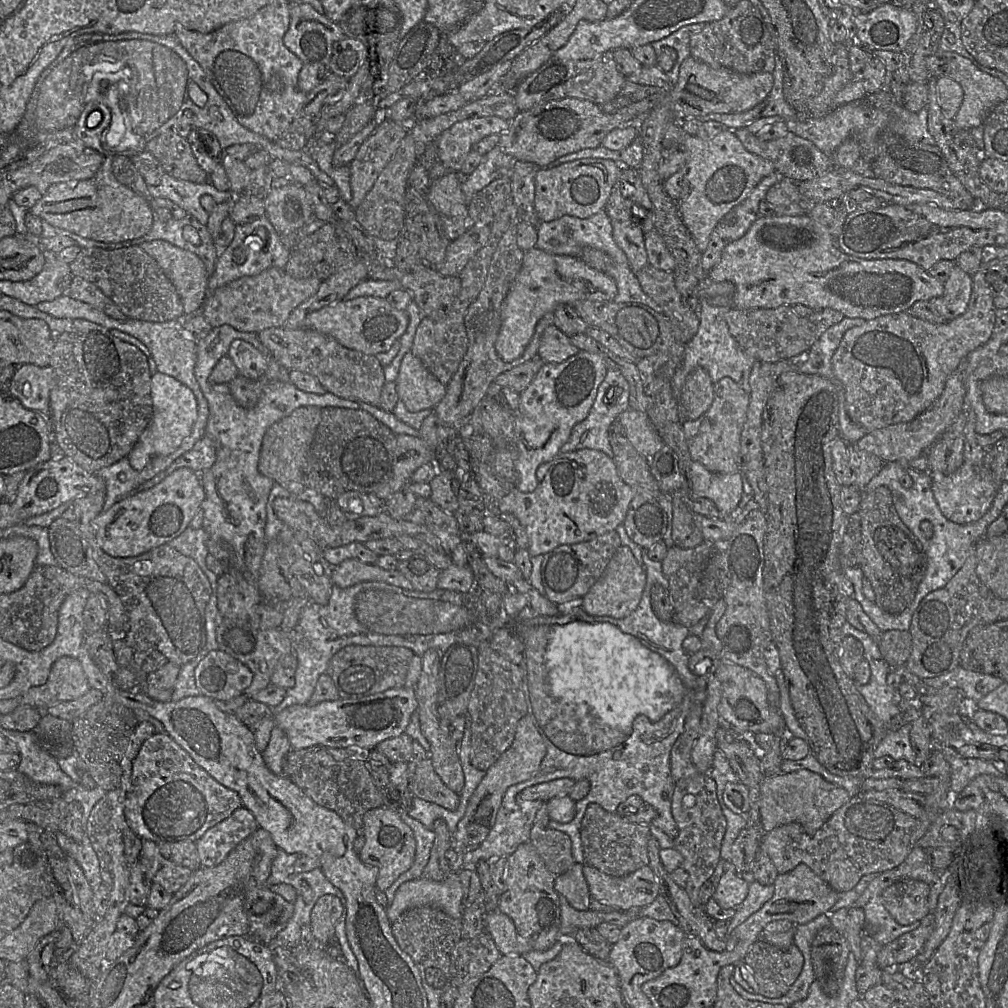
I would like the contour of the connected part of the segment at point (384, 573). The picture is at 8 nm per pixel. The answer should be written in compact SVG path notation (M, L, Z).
M356 558L344 560L333 567L331 581L333 585L340 588L348 588L362 582L378 581L414 591L411 582L397 569L384 570L375 564L362 563Z

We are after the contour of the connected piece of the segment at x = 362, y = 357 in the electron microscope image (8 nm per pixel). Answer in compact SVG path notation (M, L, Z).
M273 327L257 333L257 336L270 355L285 369L298 370L312 375L326 392L340 398L359 399L379 407L385 378L383 366L379 364L374 355L346 348L334 338L311 328Z

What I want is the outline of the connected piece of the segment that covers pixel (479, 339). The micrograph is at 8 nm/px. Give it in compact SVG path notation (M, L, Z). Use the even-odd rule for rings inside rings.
M517 223L511 225L502 235L492 256L483 288L475 301L469 306L465 315L465 328L468 339L467 351L457 371L446 385L446 392L441 401L433 408L433 412L444 422L457 425L467 417L473 409L486 397L489 385L501 373L532 360L538 356L541 337L547 327L554 324L554 314L545 314L537 323L534 334L523 354L511 361L502 360L495 348L502 319L503 302L521 270L524 251L517 245Z

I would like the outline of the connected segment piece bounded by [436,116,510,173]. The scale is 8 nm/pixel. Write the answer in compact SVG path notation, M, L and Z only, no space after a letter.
M497 116L471 117L456 122L450 128L442 132L436 139L439 161L450 171L460 172L462 165L472 150L472 146L486 136L492 134L501 135L510 127L510 120Z

